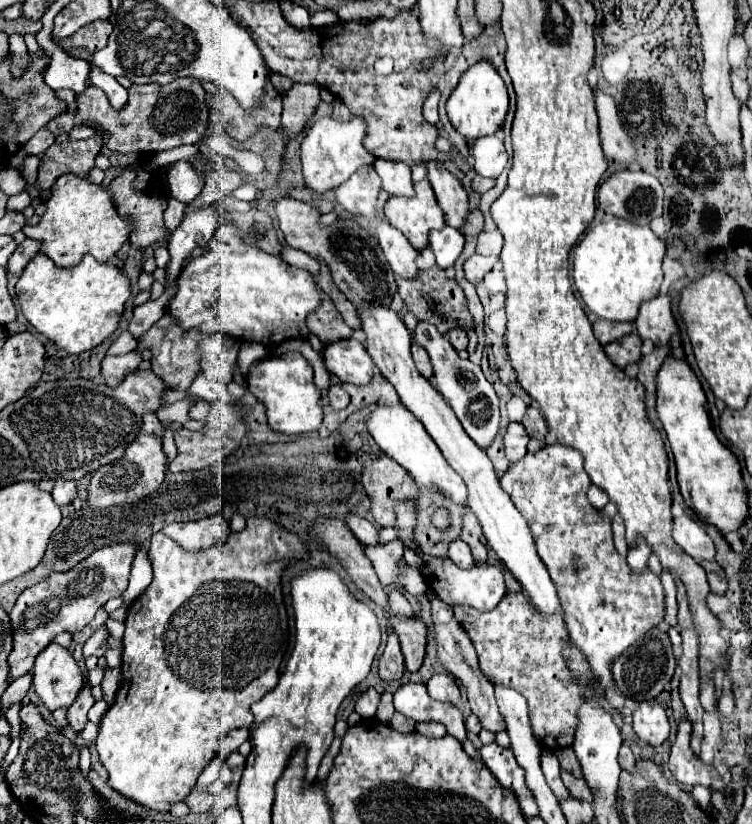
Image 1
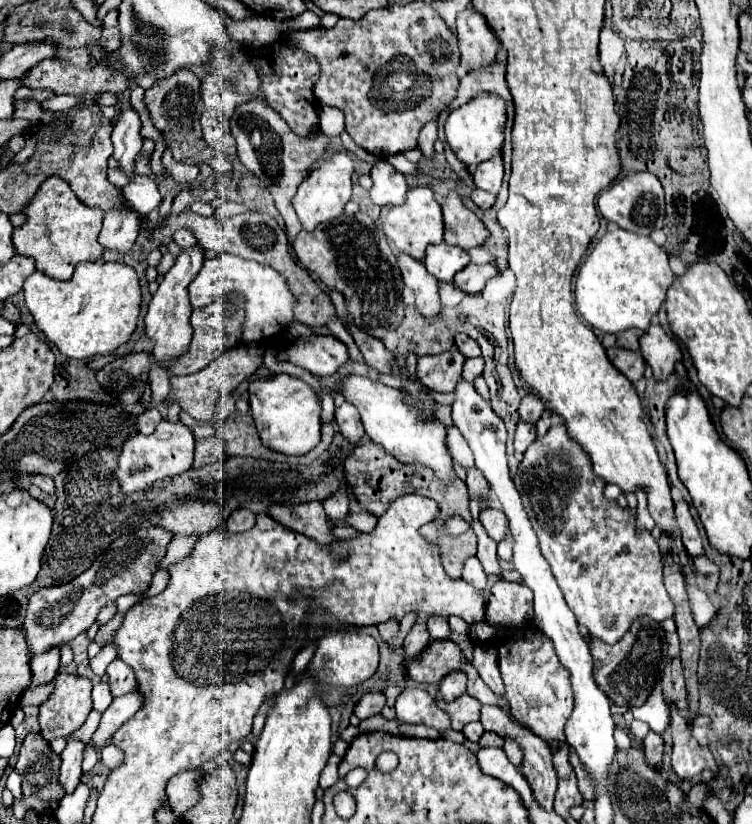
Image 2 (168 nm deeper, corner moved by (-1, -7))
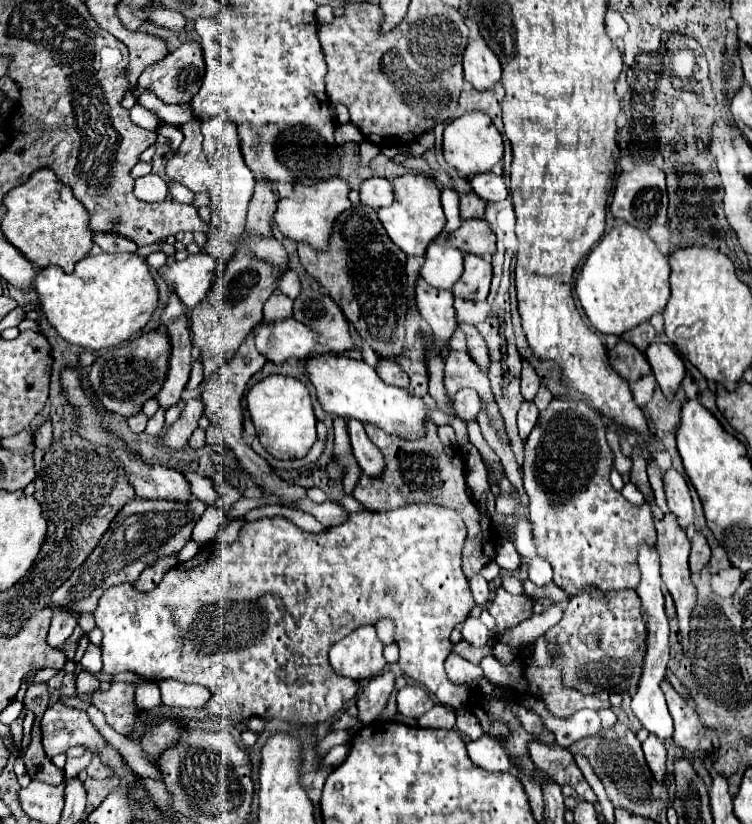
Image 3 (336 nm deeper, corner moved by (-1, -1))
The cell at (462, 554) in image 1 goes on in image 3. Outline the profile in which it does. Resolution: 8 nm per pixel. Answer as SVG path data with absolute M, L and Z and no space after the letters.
M476 574L476 576L470 578L470 592L472 592L472 596L474 596L476 606L484 606L484 604L488 602L488 598L490 598L488 582L486 582L480 574Z

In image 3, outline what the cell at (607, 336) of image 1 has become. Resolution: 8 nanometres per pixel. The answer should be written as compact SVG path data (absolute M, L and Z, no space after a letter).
M642 322L634 330L622 334L622 338L632 342L636 348L640 348L640 352L644 352L648 348L648 344L652 344L652 340L656 340L656 330L650 322Z

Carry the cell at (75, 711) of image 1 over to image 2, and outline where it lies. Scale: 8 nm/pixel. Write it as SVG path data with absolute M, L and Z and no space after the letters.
M68 738L68 744L62 752L62 766L60 766L60 784L70 794L80 782L82 776L82 754L86 744L78 738Z

